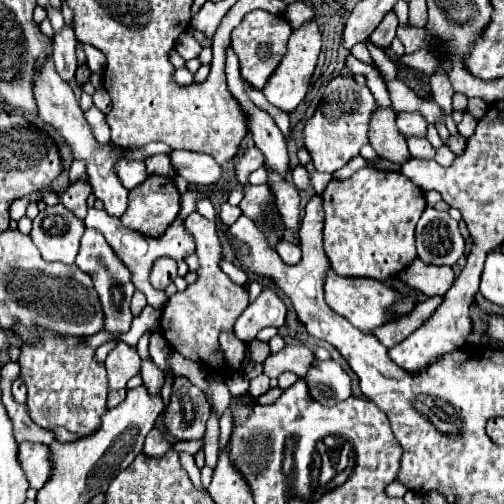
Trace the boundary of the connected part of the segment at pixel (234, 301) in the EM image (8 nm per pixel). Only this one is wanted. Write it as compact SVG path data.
M195 211L186 217L186 227L196 239L196 255L200 259L198 281L194 285L188 285L184 293L174 293L170 297L166 309L162 311L160 327L174 351L184 355L186 359L208 365L208 369L212 371L226 371L228 365L224 363L218 335L222 331L232 331L236 317L248 307L248 291L232 283L230 277L218 267L218 261L222 259L222 247L216 235L216 225Z

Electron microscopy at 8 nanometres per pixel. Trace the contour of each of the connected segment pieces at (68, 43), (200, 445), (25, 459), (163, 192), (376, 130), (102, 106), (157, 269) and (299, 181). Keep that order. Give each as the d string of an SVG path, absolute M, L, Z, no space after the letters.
M64 25L60 33L54 35L54 65L58 75L64 81L70 81L76 73L78 61L76 61L76 37L74 37L74 27L72 25Z
M204 437L198 439L198 441L178 441L178 443L174 443L173 448L176 449L176 451L180 451L180 453L196 455L198 451L204 449Z
M20 443L18 445L18 461L26 473L28 485L40 490L48 481L50 465L48 463L48 447L36 443Z
M148 175L144 183L140 183L128 193L128 207L120 221L126 227L132 227L148 237L160 237L168 229L168 225L176 219L178 211L180 211L180 193L176 189L174 179L164 175Z
M376 109L370 125L370 145L382 159L388 159L392 163L402 165L410 159L406 141L398 133L396 115L392 109Z
M104 89L96 91L96 93L94 93L94 105L96 105L100 111L104 111L104 113L110 113L110 109L112 109L110 95L108 95Z
M160 257L154 261L152 273L150 273L150 283L156 289L166 289L168 283L176 279L176 261L168 257Z
M298 165L294 171L292 171L292 183L298 187L298 189L306 189L310 185L310 177L308 177L308 171Z

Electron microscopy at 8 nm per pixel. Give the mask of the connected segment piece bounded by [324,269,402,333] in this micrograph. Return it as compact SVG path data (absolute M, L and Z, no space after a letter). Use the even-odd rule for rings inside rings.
M328 269L324 275L324 295L330 309L346 317L354 327L364 333L370 333L374 327L380 327L386 321L386 311L394 303L394 299L402 297L398 291L390 289L386 283L366 277L342 277L334 269Z

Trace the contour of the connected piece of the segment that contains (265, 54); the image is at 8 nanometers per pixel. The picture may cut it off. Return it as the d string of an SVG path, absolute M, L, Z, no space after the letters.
M256 9L256 11L250 11L244 15L242 23L232 31L232 49L236 51L236 55L240 59L240 71L242 71L242 77L246 83L250 83L258 91L264 89L264 85L268 83L268 79L272 77L276 67L280 65L282 57L286 55L286 49L288 49L286 45L288 45L290 33L292 33L292 29L282 15L272 15L262 9Z

